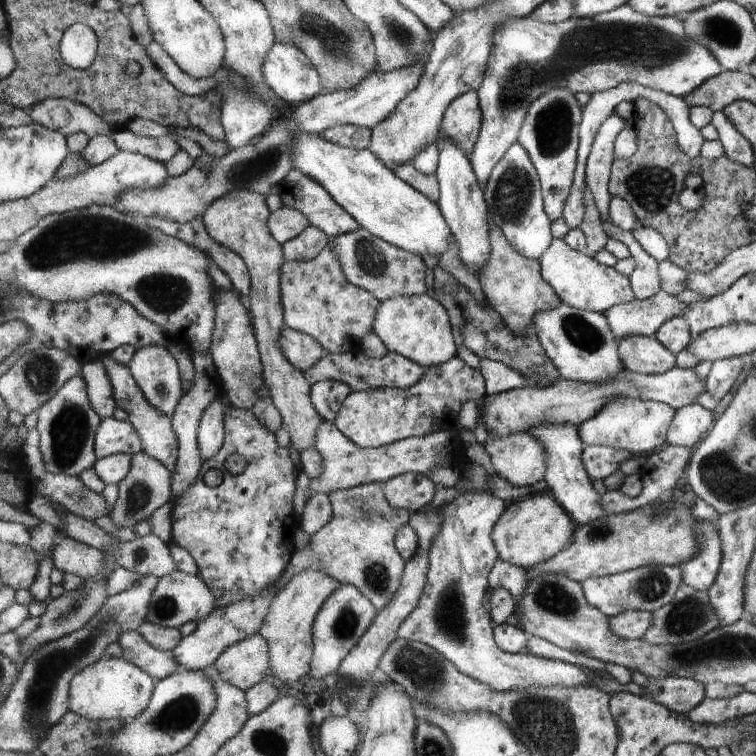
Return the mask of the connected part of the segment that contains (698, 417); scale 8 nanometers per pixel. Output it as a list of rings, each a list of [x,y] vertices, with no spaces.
[[[697,403],[676,409],[667,430],[667,444],[691,448],[699,440],[699,436],[713,426],[711,420],[711,414]]]

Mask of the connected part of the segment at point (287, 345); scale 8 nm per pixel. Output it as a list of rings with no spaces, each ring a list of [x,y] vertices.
[[[288,325],[281,332],[279,346],[283,350],[283,356],[303,372],[315,367],[315,364],[327,354],[318,340]]]

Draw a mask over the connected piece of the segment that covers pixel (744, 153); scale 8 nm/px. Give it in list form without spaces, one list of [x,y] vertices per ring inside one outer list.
[[[722,111],[712,112],[710,123],[717,131],[723,156],[729,158],[731,162],[737,162],[741,166],[752,168],[753,150],[751,150],[751,144],[729,124]]]

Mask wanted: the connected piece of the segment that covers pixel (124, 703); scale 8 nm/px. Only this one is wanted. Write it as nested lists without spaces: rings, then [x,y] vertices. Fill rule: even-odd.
[[[102,656],[99,662],[87,666],[71,682],[69,710],[90,720],[132,721],[141,716],[141,712],[145,712],[153,698],[155,687],[156,680],[136,664],[131,664],[124,658]]]

